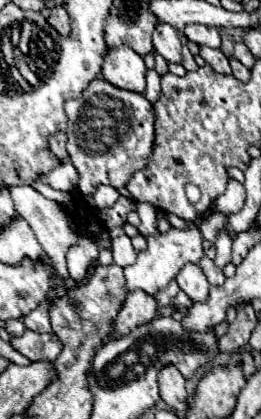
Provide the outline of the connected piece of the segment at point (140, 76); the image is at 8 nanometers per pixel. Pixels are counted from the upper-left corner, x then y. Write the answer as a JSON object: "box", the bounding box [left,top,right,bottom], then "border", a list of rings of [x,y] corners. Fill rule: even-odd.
{"box":[102,45,146,93],"border":[[[126,45],[118,49],[110,49],[110,53],[106,53],[104,57],[102,79],[112,83],[114,87],[144,93],[146,89],[144,59]]]}

